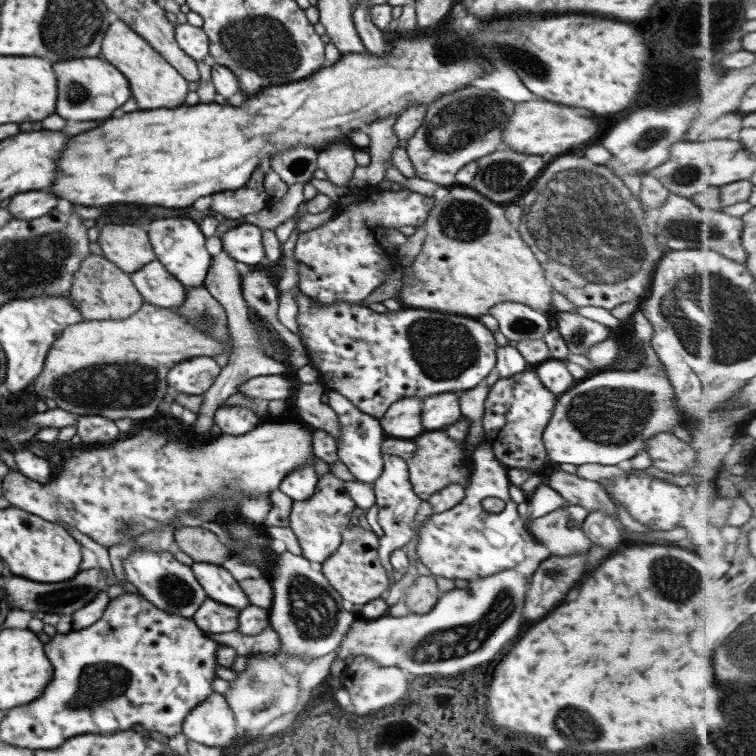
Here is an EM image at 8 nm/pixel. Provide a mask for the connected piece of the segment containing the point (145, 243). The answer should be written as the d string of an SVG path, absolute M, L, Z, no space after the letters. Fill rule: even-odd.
M108 224L102 228L97 243L103 256L127 273L136 272L157 259L148 234L138 226Z

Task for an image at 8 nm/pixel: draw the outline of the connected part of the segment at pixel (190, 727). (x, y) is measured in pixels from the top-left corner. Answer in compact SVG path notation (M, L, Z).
M212 693L187 712L182 731L190 741L222 748L238 736L239 729L226 697Z

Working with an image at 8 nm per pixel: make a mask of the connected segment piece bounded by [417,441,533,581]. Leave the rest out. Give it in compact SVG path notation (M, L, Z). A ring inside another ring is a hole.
M488 443L476 445L471 456L474 472L465 488L464 499L444 512L433 514L420 528L417 553L420 561L432 572L450 580L476 580L514 568L524 560L524 546L533 536L524 525L524 517L518 514L517 504L509 497L508 468L496 460ZM496 497L506 504L500 513L488 513L482 508L482 500Z

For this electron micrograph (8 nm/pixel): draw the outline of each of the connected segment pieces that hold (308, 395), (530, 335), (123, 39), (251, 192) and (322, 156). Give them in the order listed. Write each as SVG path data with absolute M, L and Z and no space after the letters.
M298 383L294 388L293 413L307 426L328 432L337 442L340 436L338 416L329 403L321 402L326 391L320 384Z
M500 302L489 310L489 314L498 320L498 330L504 334L511 344L521 340L540 340L551 330L548 314L534 310L519 302Z
M116 20L107 29L102 41L101 57L115 66L128 80L132 96L138 102L140 110L150 108L176 108L184 104L188 96L188 81L156 52L134 29L130 29L122 20Z
M262 168L254 172L246 188L240 188L238 192L218 192L212 196L211 209L220 212L226 218L243 218L247 214L254 214L269 208L268 198L264 190L265 174Z
M342 141L319 151L317 156L317 168L327 174L327 179L332 184L343 190L349 184L357 167L354 160L355 149L348 141Z

